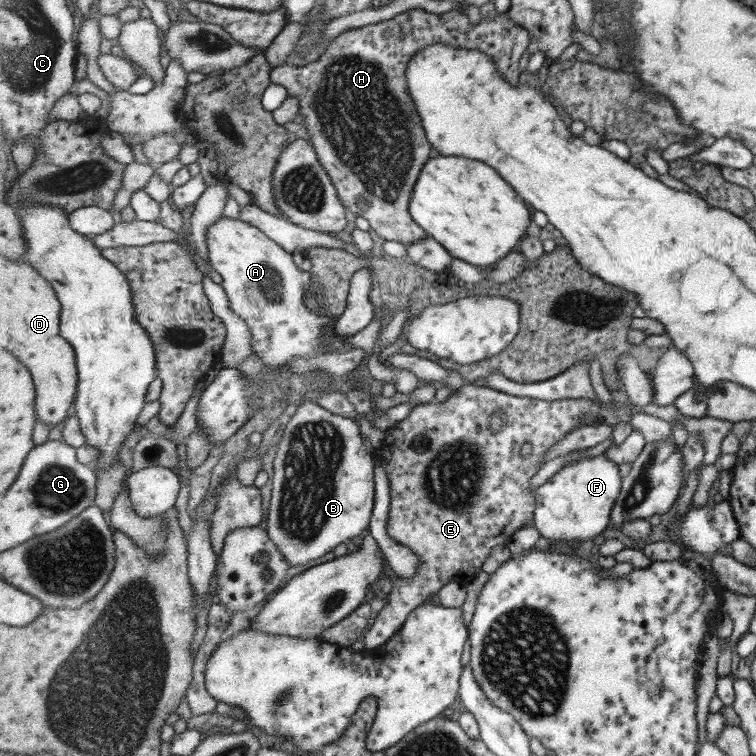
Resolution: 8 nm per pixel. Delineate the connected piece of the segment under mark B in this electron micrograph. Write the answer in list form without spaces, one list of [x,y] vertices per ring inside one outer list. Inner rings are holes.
[[[312,400],[297,409],[282,435],[273,462],[272,494],[266,518],[266,531],[290,566],[316,561],[349,539],[368,530],[376,503],[376,465],[373,453],[354,419],[331,414]]]

